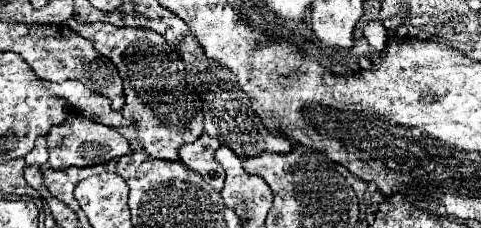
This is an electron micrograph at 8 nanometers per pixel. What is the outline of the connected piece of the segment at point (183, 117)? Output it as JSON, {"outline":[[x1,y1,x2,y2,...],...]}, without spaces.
{"outline":[[67,18,67,24,71,30,75,30,79,36,87,38,93,42,95,50,99,54,103,54,105,58,109,58,121,78,123,78,123,86,125,86,125,106,123,106,123,116,137,120,135,128,139,132,141,144,143,148,153,156,153,158,167,158,167,160,177,160,177,150,181,144,187,142,195,142,201,132,203,132,203,112,201,112,201,100,197,96,197,92,193,90,191,82,189,82,189,74,185,70,185,62,179,58,177,52,171,50,171,46,163,40,163,36,159,36,157,32,149,30,149,28,117,28,117,26,107,26,101,22,95,24,79,24,73,18]]}

